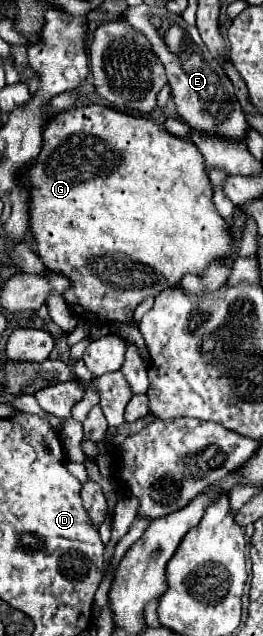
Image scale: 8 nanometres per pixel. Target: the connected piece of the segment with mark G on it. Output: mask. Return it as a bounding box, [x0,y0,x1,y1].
[21,104,233,322]

